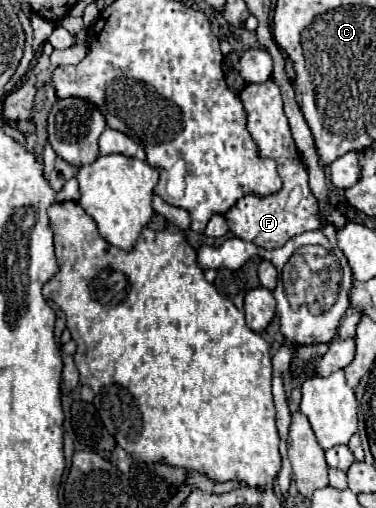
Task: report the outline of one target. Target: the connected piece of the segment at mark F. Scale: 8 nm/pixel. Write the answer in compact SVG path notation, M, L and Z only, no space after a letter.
M266 80L262 84L246 84L246 88L240 92L244 110L248 114L248 132L252 134L254 142L258 144L260 156L274 158L278 164L278 174L282 176L282 190L268 196L268 198L258 198L248 194L246 198L238 200L234 208L226 212L226 222L230 230L238 236L244 238L246 242L254 242L266 250L274 250L284 246L288 238L308 232L308 230L322 230L322 220L320 220L320 210L318 210L318 200L308 188L308 172L300 160L300 154L296 150L296 144L290 134L288 118L284 114L284 102L280 96L280 88L272 82Z

